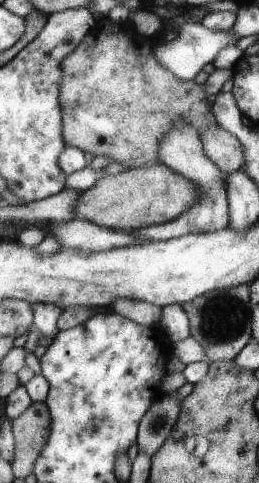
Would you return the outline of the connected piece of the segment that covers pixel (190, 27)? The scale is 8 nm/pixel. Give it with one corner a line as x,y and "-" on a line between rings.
184,22
174,26
174,28
177,27
178,31
175,31
176,38
174,40
167,43
157,40
158,45
155,46
155,55
162,66
172,70
183,81
193,81
198,76
198,72
202,72
202,68
206,64
212,63
224,47
236,44
238,40
235,38
233,31
213,31
207,29
202,22

